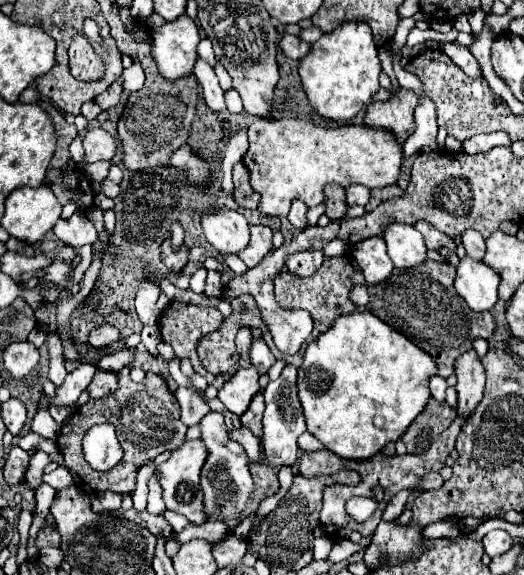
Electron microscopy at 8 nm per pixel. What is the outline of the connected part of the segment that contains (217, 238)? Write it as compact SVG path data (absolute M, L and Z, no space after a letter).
M212 209L202 217L204 235L214 249L228 255L238 255L246 249L250 239L248 221L238 211Z

